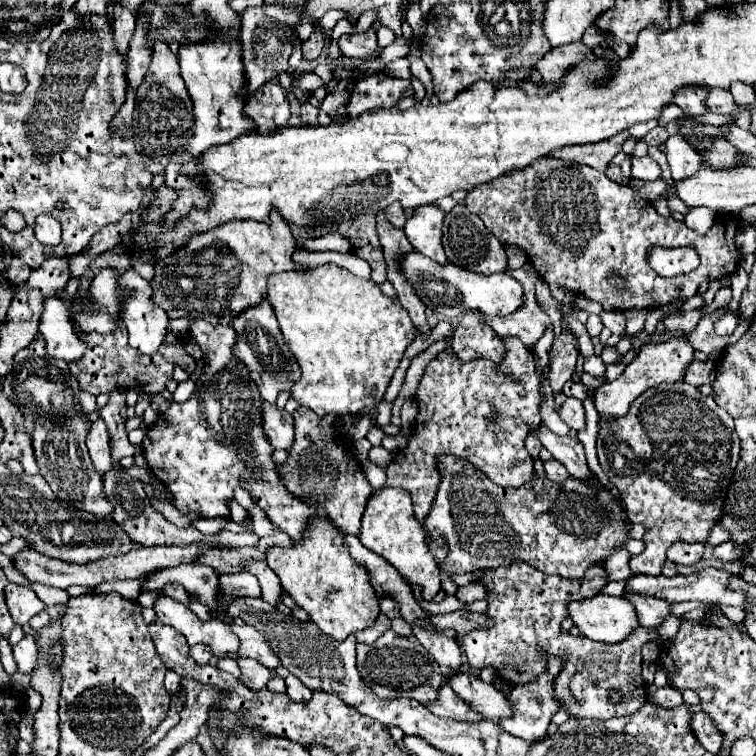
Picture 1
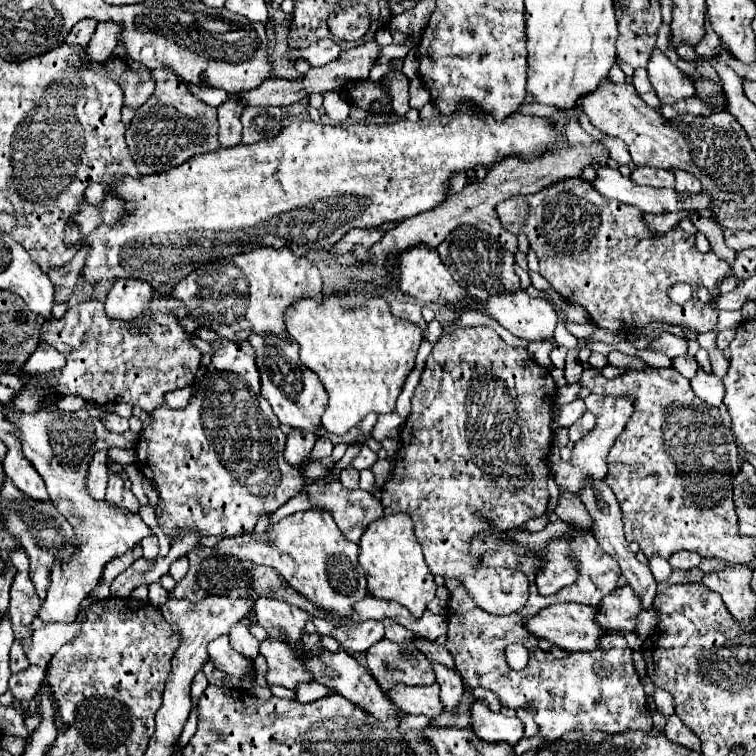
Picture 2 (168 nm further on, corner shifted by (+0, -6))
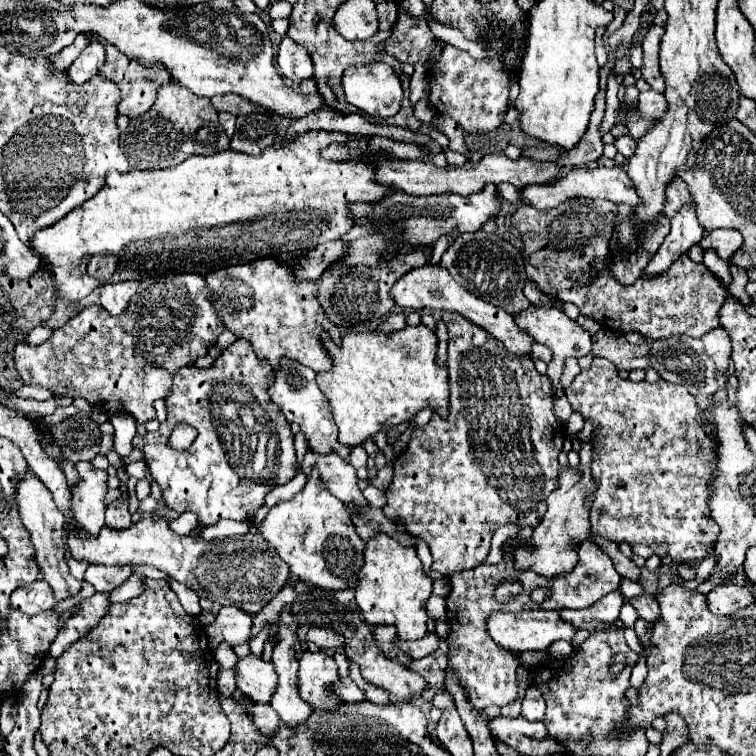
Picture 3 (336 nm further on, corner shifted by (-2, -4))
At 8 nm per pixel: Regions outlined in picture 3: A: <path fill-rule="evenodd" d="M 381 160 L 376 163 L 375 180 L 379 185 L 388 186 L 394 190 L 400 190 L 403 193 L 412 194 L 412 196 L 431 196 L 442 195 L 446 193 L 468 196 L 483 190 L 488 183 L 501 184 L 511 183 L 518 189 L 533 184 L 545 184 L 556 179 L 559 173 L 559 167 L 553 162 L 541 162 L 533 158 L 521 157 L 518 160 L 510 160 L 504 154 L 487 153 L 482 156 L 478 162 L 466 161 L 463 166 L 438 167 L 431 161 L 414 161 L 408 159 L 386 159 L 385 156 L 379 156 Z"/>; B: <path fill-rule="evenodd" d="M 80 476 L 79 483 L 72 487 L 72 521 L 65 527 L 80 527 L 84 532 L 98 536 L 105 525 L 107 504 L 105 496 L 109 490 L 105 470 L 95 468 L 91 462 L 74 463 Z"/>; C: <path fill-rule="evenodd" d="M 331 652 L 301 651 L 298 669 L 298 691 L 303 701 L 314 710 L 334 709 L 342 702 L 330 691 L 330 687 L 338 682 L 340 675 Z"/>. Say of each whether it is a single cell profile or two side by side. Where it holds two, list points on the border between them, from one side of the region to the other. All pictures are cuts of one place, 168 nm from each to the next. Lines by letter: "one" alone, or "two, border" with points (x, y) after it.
A: one
B: one
C: one

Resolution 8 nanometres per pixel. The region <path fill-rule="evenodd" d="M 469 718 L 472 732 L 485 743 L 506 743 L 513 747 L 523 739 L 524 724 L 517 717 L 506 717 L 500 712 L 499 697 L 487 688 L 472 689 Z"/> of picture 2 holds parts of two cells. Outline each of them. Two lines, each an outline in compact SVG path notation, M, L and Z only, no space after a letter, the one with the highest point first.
M478 687L472 689L472 699L475 701L483 701L484 704L490 708L493 712L499 712L501 710L501 702L499 702L499 697L493 694L491 690L487 688Z
M472 701L469 718L472 732L485 743L506 743L513 747L523 739L524 724L517 717L493 712L483 701Z

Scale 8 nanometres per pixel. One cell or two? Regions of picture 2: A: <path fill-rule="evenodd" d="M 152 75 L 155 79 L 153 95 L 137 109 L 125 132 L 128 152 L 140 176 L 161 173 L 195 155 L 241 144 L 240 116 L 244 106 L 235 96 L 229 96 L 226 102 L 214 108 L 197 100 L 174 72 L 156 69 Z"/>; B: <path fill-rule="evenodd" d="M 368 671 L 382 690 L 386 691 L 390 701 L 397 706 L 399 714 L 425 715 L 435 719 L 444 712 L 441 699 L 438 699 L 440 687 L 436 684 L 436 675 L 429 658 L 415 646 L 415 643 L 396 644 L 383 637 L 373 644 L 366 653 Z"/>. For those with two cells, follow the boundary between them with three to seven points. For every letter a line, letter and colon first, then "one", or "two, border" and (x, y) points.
A: two, border (216, 108), (217, 139), (222, 146)
B: two, border (435, 683), (393, 683), (386, 691)

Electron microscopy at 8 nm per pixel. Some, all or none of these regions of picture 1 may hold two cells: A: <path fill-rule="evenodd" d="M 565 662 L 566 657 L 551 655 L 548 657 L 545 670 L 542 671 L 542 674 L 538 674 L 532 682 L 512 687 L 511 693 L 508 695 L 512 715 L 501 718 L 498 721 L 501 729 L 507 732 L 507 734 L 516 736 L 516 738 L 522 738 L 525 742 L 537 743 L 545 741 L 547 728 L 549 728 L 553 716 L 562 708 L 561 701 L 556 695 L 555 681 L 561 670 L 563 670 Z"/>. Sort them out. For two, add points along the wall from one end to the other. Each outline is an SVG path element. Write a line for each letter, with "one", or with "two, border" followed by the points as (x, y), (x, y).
A: one

